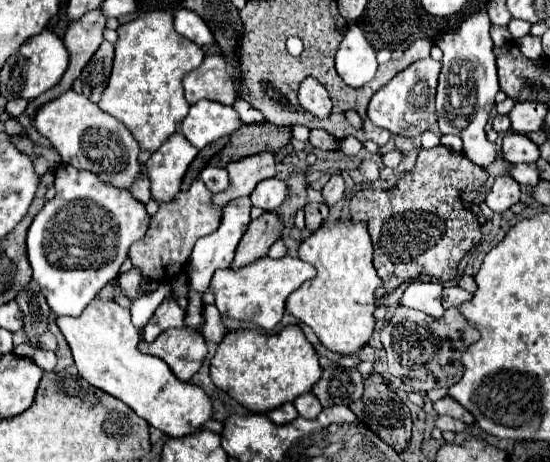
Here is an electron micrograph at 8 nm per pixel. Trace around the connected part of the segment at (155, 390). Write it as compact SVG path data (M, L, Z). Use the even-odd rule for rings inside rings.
M96 297L80 317L56 317L56 325L72 349L80 375L90 385L124 401L152 427L170 437L184 437L200 431L202 423L212 419L212 403L200 387L176 379L162 359L136 349L140 333L130 321L130 311L116 301Z

